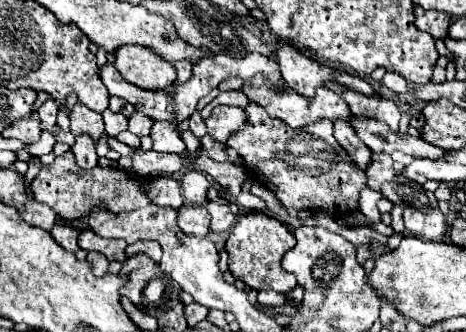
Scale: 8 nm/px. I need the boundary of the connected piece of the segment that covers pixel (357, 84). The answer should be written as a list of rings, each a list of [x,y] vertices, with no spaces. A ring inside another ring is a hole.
[[[283,44],[275,54],[281,66],[281,76],[285,84],[301,96],[311,98],[315,94],[315,88],[323,86],[329,80],[339,82],[341,86],[363,92],[363,94],[373,94],[373,88],[363,78],[331,68],[331,66],[323,66],[321,62],[307,58],[303,52],[299,52],[291,44]]]

